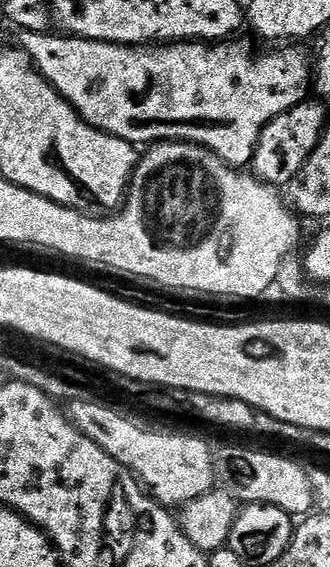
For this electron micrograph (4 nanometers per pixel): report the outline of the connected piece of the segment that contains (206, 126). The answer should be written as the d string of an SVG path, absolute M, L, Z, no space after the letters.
M20 32L18 38L19 47L24 49L24 53L32 59L36 65L36 71L41 76L53 84L60 92L61 96L76 109L77 114L86 123L93 124L95 128L100 128L104 132L109 132L112 136L117 136L123 140L129 140L134 146L151 146L159 144L161 140L185 140L187 144L201 144L203 148L208 148L218 158L222 158L234 169L240 170L251 165L252 156L256 152L256 143L262 134L262 130L274 118L278 118L286 110L290 110L295 104L305 103L308 90L310 92L310 81L313 79L314 64L303 52L300 46L284 46L281 52L264 52L261 56L255 56L252 48L240 38L229 38L223 42L181 42L179 44L166 44L163 46L129 46L127 44L107 44L101 40L82 40L79 36L69 36L59 34L52 36L43 32Z

